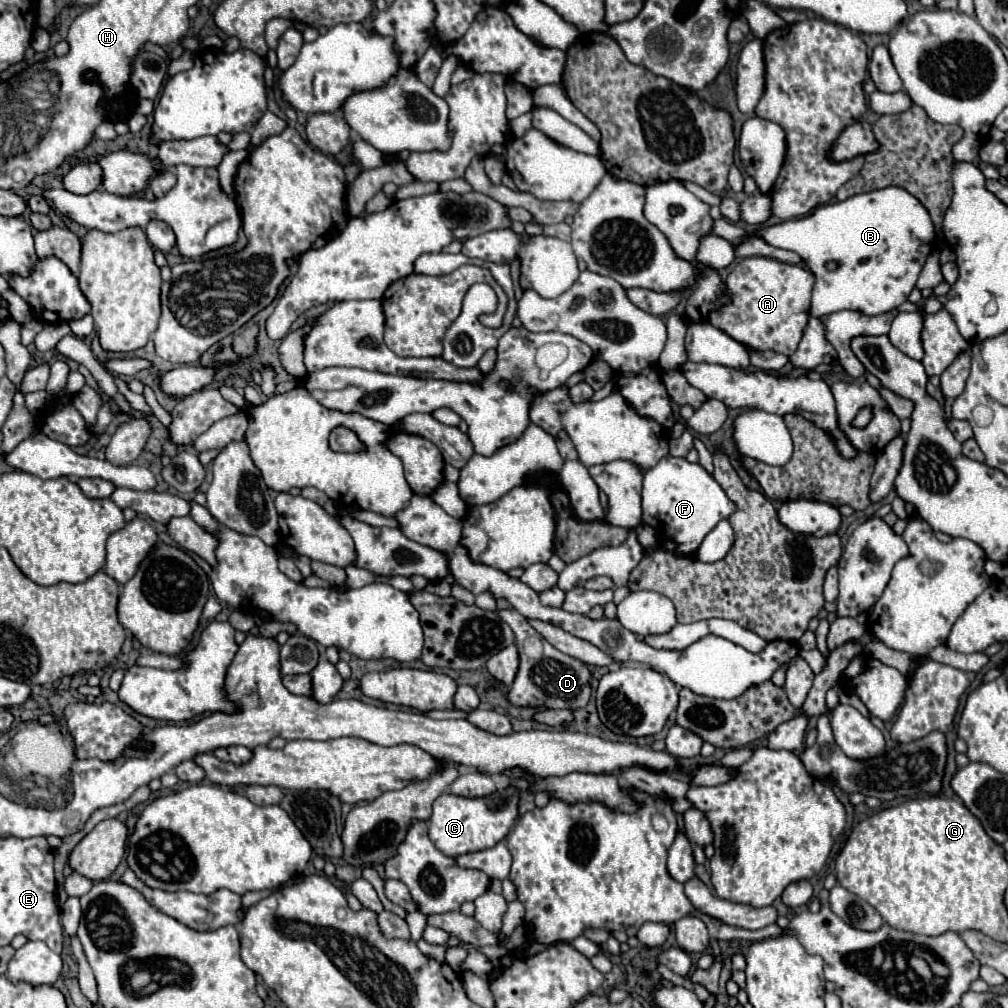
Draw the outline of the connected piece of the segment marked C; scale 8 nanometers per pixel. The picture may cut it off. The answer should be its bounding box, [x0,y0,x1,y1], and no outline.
[428,786,520,856]

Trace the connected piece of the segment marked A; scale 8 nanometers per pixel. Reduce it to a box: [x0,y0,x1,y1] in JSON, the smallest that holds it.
[708,256,814,356]

